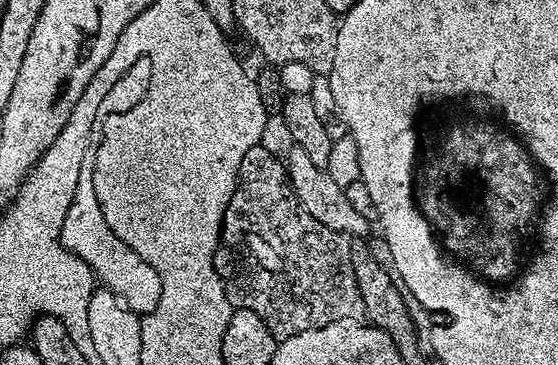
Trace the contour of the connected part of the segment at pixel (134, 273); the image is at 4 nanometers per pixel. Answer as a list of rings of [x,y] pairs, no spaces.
[[[84,144],[80,165],[77,168],[77,182],[79,182],[77,202],[65,224],[65,246],[71,246],[74,255],[94,269],[100,280],[108,283],[109,288],[121,292],[119,304],[123,304],[125,312],[137,320],[155,308],[159,300],[159,280],[155,272],[149,268],[149,264],[137,262],[137,253],[133,248],[127,248],[127,242],[117,233],[114,223],[105,219],[103,204],[99,200],[95,186],[95,174],[91,174],[91,158],[93,152],[91,148],[87,148],[87,144]]]

